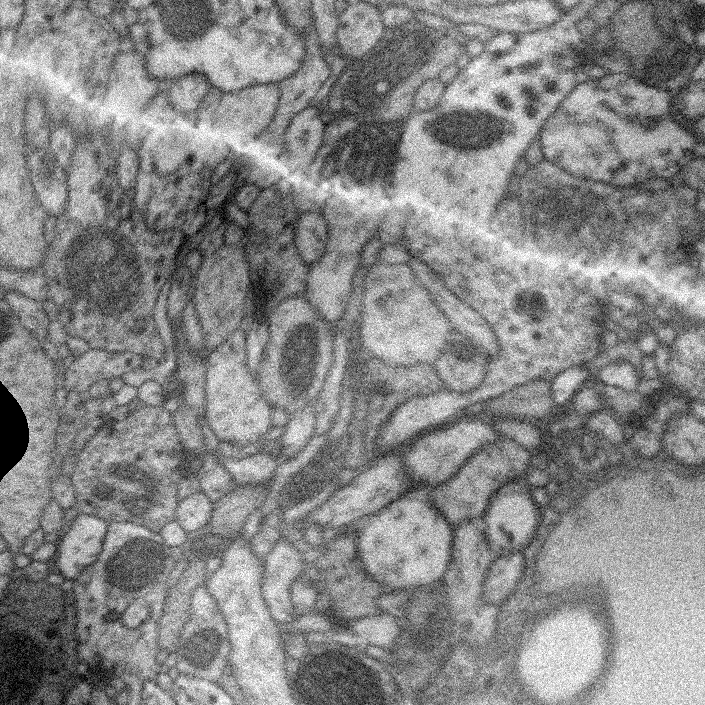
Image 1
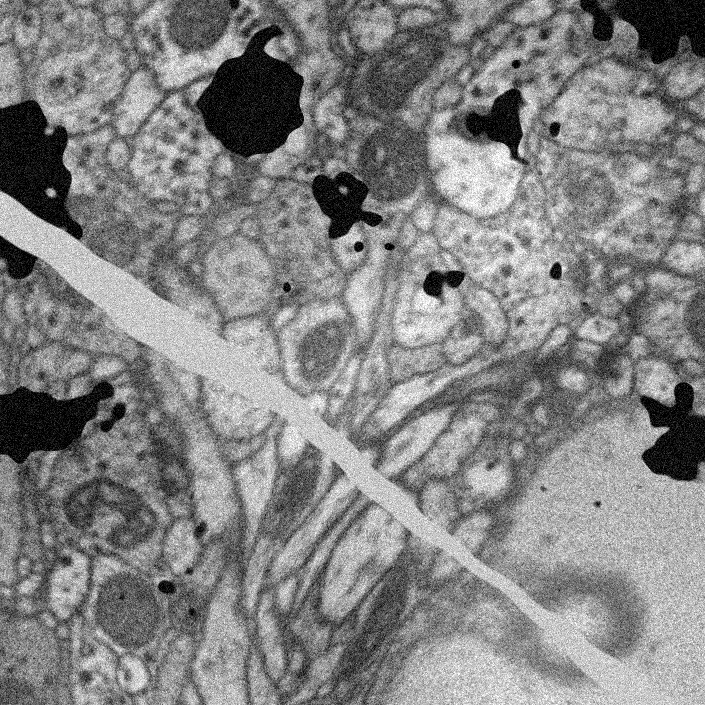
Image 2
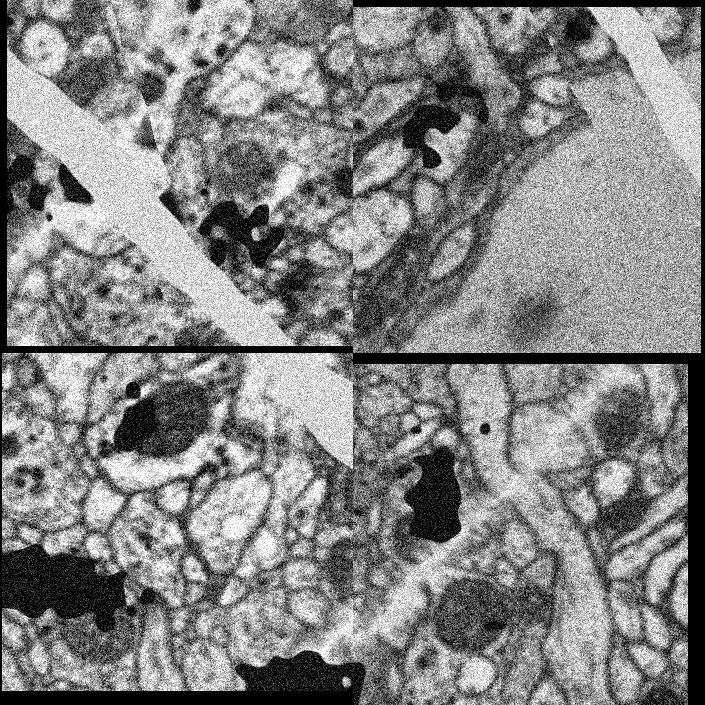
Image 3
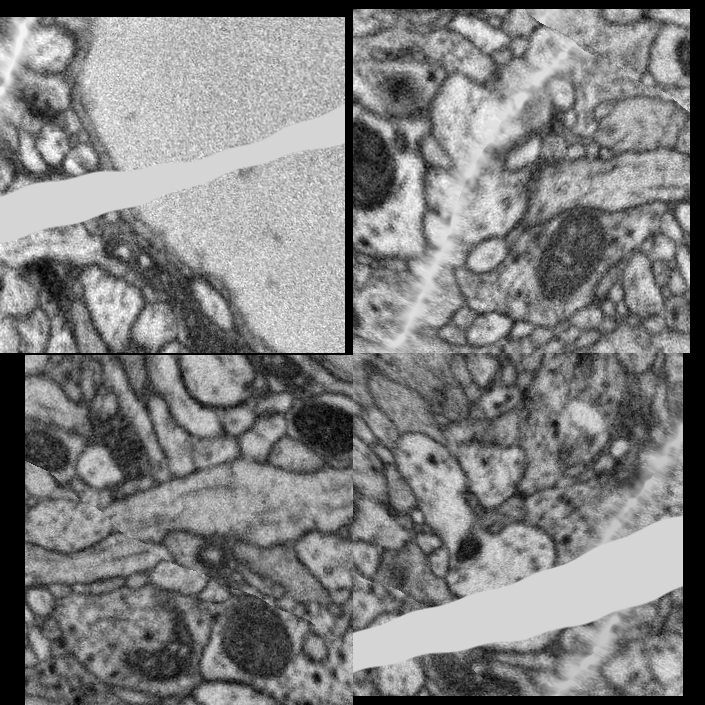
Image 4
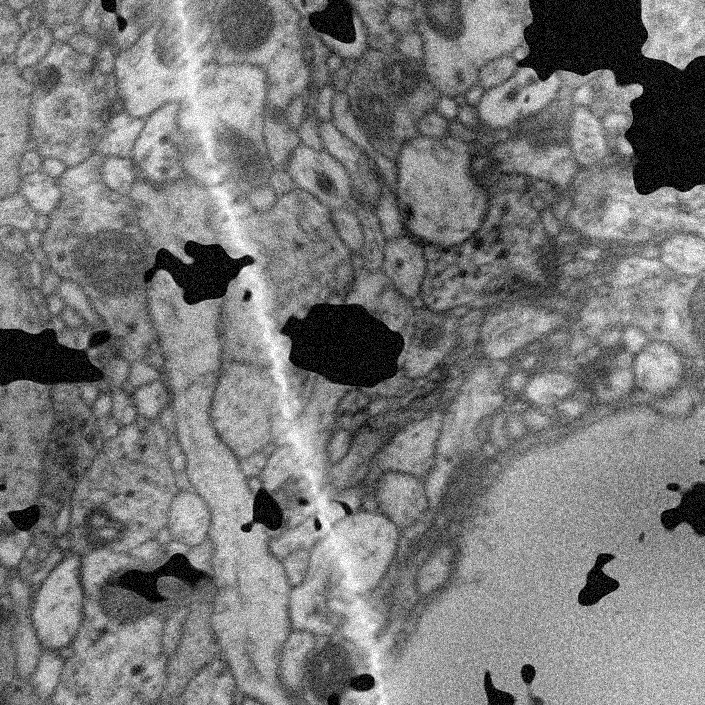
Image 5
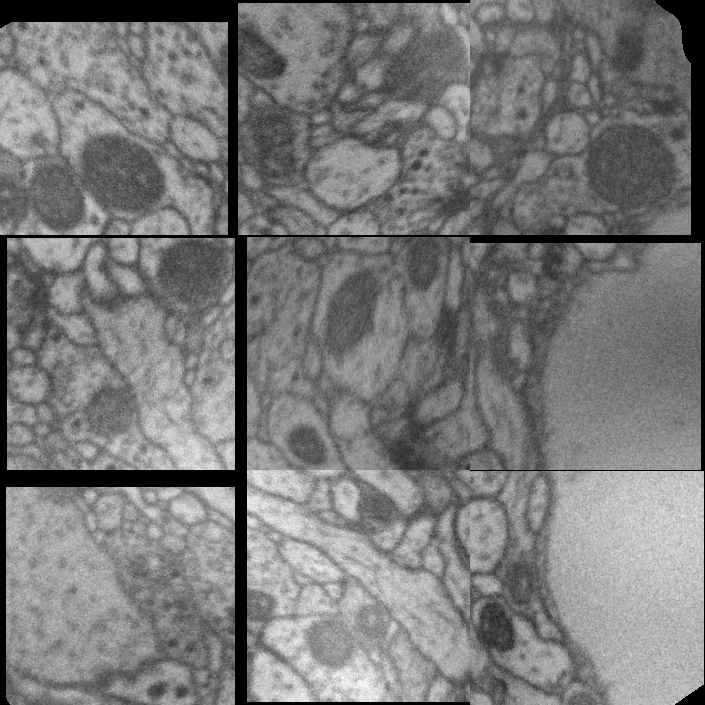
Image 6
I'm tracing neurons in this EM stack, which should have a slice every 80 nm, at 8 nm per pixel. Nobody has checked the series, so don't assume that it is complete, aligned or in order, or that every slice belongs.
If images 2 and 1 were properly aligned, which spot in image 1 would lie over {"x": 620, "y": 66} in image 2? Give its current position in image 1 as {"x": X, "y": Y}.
{"x": 624, "y": 89}

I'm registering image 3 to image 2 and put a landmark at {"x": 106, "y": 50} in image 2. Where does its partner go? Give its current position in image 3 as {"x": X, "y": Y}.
{"x": 63, "y": 454}

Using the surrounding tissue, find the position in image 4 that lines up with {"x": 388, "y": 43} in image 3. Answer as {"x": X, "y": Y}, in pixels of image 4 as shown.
{"x": 7, "y": 344}

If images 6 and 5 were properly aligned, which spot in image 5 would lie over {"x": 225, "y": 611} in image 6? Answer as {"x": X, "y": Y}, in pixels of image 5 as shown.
{"x": 90, "y": 513}

